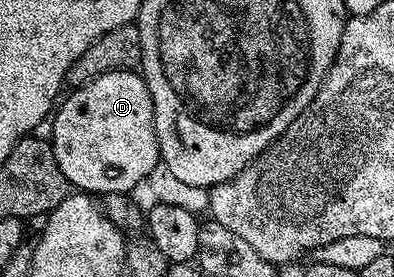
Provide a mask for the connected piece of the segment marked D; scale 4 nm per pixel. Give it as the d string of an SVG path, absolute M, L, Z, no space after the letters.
M136 71L106 73L68 94L63 96L53 114L54 131L51 145L54 157L58 157L58 169L62 169L73 188L96 197L119 191L135 192L138 184L161 162L160 146L156 140L152 94L144 83L143 74Z

